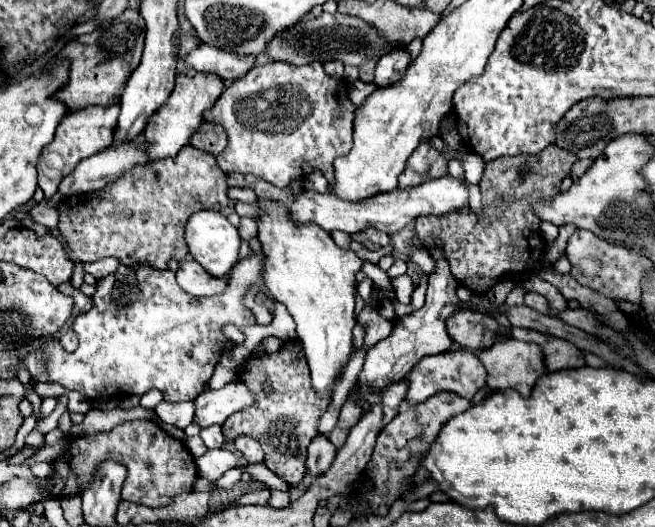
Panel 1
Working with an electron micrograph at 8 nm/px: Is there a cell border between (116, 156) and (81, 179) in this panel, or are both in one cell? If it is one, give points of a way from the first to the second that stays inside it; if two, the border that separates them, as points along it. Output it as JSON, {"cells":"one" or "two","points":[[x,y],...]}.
{"cells":"one","points":[[98,168]]}

